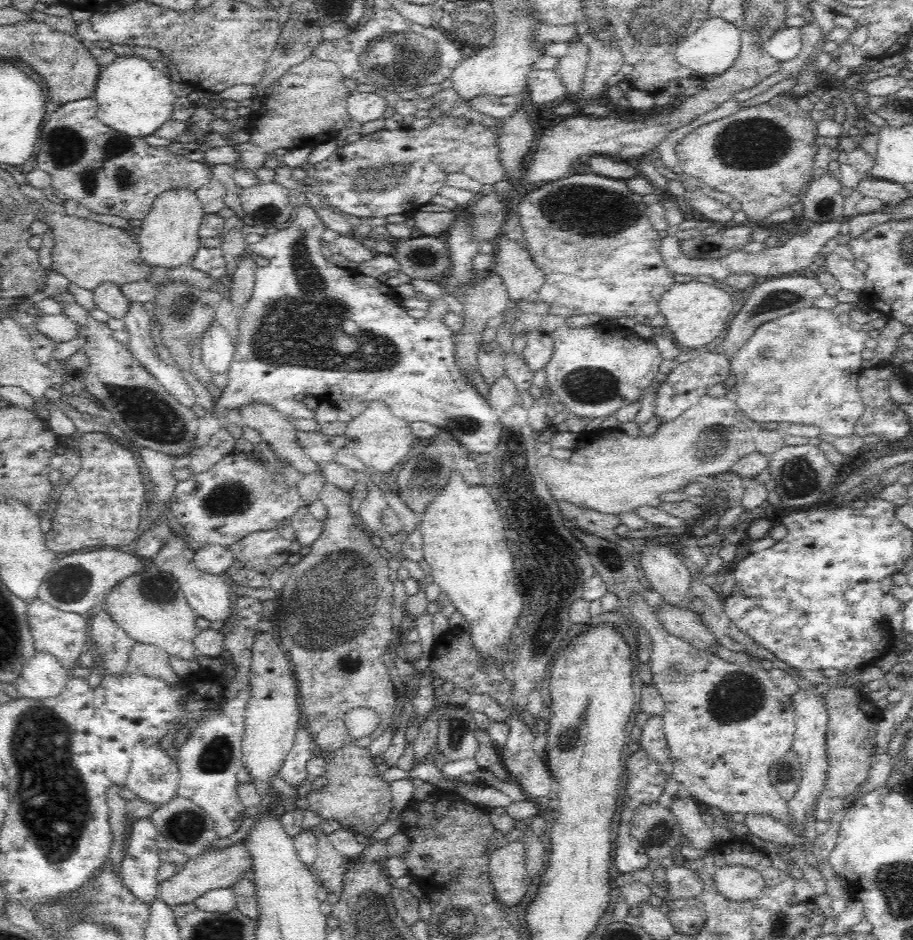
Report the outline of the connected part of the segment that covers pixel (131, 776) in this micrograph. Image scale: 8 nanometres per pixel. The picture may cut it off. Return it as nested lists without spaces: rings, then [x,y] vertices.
[[[158,744],[150,748],[136,748],[135,752],[129,755],[130,770],[126,777],[125,784],[127,788],[136,794],[137,798],[143,800],[146,804],[151,804],[155,810],[160,810],[162,806],[170,804],[172,800],[179,796],[180,775],[177,764],[170,759],[165,752],[158,749]]]

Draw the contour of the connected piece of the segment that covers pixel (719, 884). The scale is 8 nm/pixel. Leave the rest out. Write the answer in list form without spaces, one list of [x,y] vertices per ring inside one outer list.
[[[725,866],[714,874],[714,883],[720,893],[732,900],[756,898],[763,889],[763,878],[748,866]]]

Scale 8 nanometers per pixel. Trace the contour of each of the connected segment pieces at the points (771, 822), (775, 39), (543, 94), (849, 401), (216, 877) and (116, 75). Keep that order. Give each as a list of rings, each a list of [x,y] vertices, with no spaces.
[[[746,815],[744,823],[751,830],[751,834],[759,836],[762,840],[774,846],[796,845],[800,846],[800,838],[796,838],[786,823],[768,815]]]
[[[784,27],[778,29],[763,44],[764,50],[780,63],[798,56],[801,49],[801,28]]]
[[[531,70],[528,72],[527,86],[532,91],[532,101],[536,104],[559,102],[567,95],[566,87],[555,70]]]
[[[815,305],[795,310],[772,322],[764,322],[756,328],[748,344],[732,356],[730,369],[734,368],[737,403],[742,412],[752,421],[803,424],[818,426],[823,437],[829,439],[854,435],[856,423],[864,415],[864,401],[857,389],[863,372],[862,352],[869,335],[866,331],[854,331],[840,323],[831,309]]]
[[[244,840],[216,853],[209,850],[192,858],[192,860],[188,860],[182,870],[178,871],[172,878],[159,883],[159,898],[170,908],[194,903],[194,900],[208,891],[232,886],[239,878],[243,877],[242,873],[250,868],[251,858],[244,847]]]
[[[118,55],[114,63],[101,67],[93,98],[97,105],[97,116],[105,126],[140,140],[154,135],[164,122],[173,120],[177,100],[170,76],[152,66],[150,60],[136,55]]]

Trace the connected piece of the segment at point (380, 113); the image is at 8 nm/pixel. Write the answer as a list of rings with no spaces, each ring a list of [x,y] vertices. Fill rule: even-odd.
[[[358,92],[348,98],[347,110],[349,121],[356,122],[362,127],[386,118],[387,104],[378,94]]]

